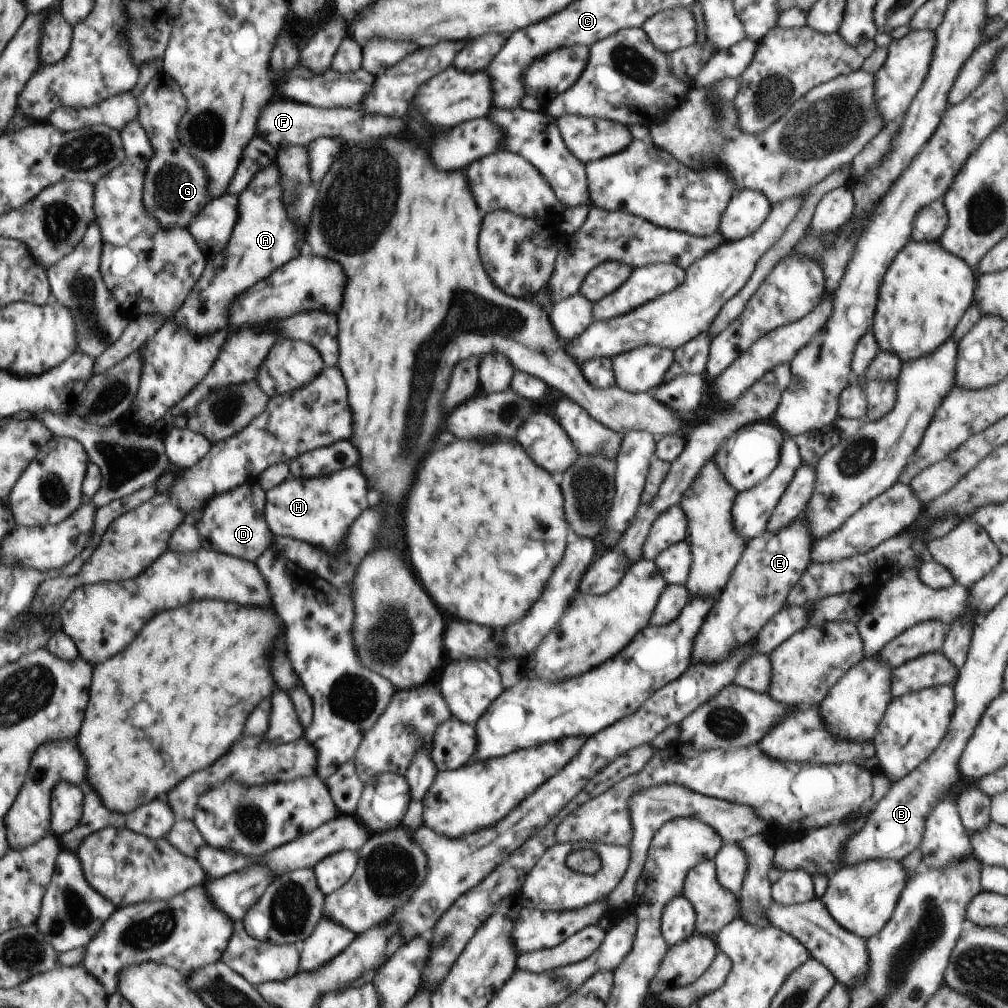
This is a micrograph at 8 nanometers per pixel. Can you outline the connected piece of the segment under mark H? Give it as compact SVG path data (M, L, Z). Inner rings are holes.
M348 468L342 472L334 472L317 479L299 479L290 476L278 486L265 492L265 515L268 528L277 537L292 537L298 540L312 543L323 548L329 555L338 555L343 551L343 540L349 526L362 512L368 508L368 492L366 492L366 480L360 474L358 468Z

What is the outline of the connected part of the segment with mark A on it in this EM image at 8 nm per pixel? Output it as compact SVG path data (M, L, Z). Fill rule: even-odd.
M274 164L258 172L258 176L254 176L254 184L238 195L238 218L231 234L230 248L219 252L210 264L206 264L206 274L201 276L202 284L194 288L194 296L189 296L174 315L174 323L190 328L190 332L198 332L200 336L226 328L230 322L230 304L242 292L258 280L264 280L294 256L300 256L302 234L292 228L292 222L282 208L282 200L280 174Z

